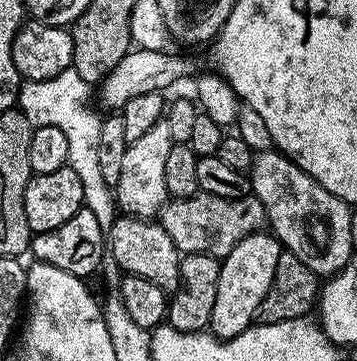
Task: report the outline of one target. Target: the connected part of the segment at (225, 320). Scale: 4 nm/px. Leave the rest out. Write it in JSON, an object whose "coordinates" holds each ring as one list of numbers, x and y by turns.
{"coordinates":[[260,231,241,239,241,243,237,243,237,247,233,247,233,251,229,251,229,255,222,258,219,274,217,275,217,303,213,303,213,315,209,326,210,332,217,337,230,339,241,335,241,331,249,328,258,318,261,303,273,283,273,275,277,275,277,259,281,259,283,252,285,252,284,245,274,233]]}

